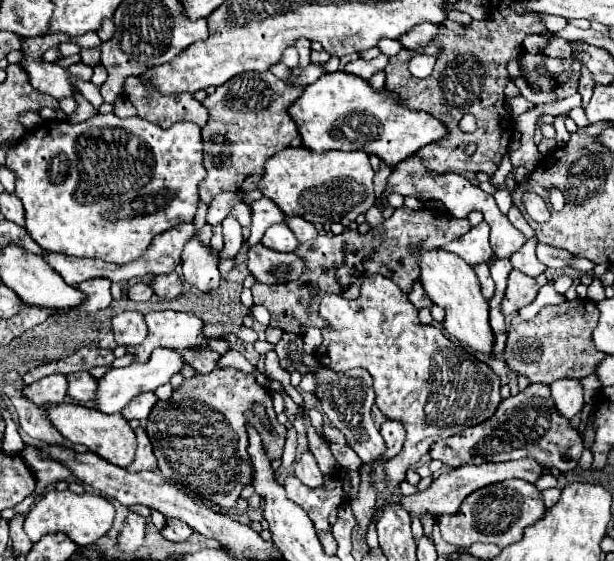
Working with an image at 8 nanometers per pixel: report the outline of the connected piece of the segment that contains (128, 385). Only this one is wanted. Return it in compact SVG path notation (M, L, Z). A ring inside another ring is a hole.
M156 348L150 356L150 360L146 364L130 364L126 368L114 368L108 374L104 374L102 378L98 378L98 388L96 388L96 396L94 396L94 408L106 414L114 414L120 412L134 396L142 394L142 392L152 392L154 388L168 384L168 380L180 372L180 368L184 366L184 360L180 356L174 356L174 352L168 352L166 348Z

